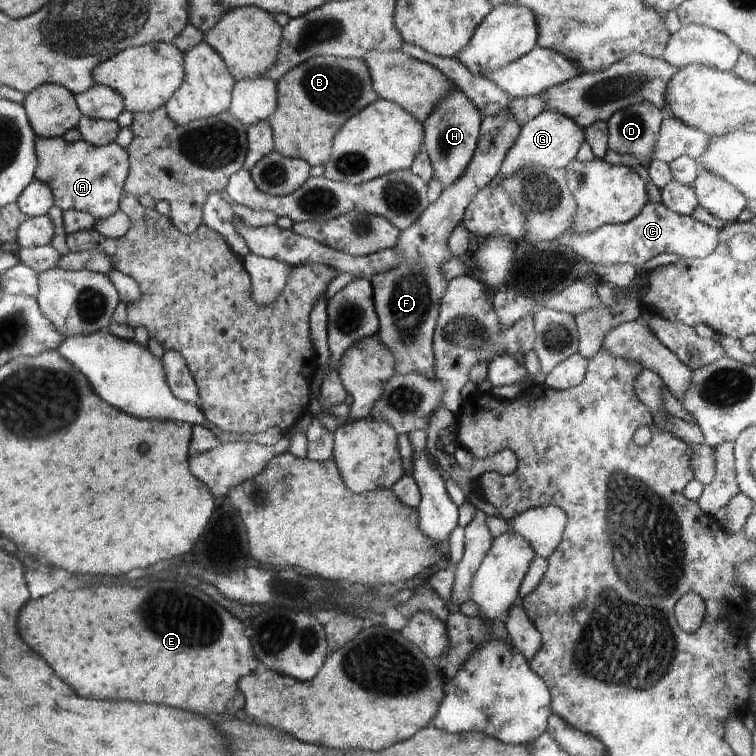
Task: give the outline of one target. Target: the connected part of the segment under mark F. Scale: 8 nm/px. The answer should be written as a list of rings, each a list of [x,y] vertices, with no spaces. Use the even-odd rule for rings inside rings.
[[[502,110],[502,114],[494,114],[493,117],[484,117],[481,122],[480,142],[477,145],[477,152],[473,155],[472,164],[465,170],[464,176],[454,182],[452,186],[444,188],[438,200],[429,204],[429,208],[421,214],[420,220],[410,225],[408,229],[401,231],[400,241],[395,248],[398,254],[402,254],[404,262],[392,270],[380,272],[369,279],[373,283],[373,294],[378,294],[378,314],[382,314],[382,334],[376,334],[378,339],[386,344],[393,351],[397,360],[397,374],[404,375],[416,372],[426,376],[428,380],[435,378],[434,372],[434,353],[433,353],[433,334],[436,321],[441,308],[441,301],[444,298],[449,281],[442,276],[440,266],[448,260],[452,260],[453,251],[450,250],[449,238],[453,230],[465,220],[466,209],[470,202],[477,197],[485,186],[495,183],[498,173],[501,172],[501,166],[508,156],[508,152],[517,142],[521,134],[520,124],[514,118],[514,114],[509,110]]]

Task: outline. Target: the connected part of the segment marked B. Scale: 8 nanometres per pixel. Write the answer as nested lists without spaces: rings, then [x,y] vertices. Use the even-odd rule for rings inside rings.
[[[310,58],[295,66],[277,80],[277,110],[267,120],[273,130],[275,150],[290,158],[309,162],[311,167],[325,165],[332,154],[332,140],[342,124],[361,112],[380,97],[373,87],[373,77],[369,67],[362,60],[344,60],[344,58]]]

